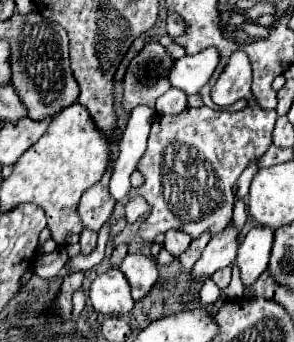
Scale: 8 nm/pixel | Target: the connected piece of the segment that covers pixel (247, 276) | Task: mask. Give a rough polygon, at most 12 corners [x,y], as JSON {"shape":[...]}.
{"shape":[[252,227],[236,257],[242,283],[268,267],[272,235]]}

